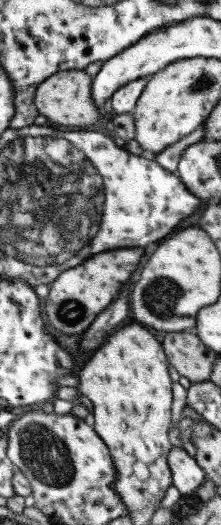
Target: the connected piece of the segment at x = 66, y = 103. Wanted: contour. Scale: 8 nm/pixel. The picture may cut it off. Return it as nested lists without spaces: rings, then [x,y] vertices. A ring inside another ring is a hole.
[[[84,70],[60,71],[48,76],[36,88],[34,105],[40,115],[46,120],[58,125],[72,125],[72,127],[88,127],[98,123],[105,115],[95,106],[91,96],[91,79]]]

